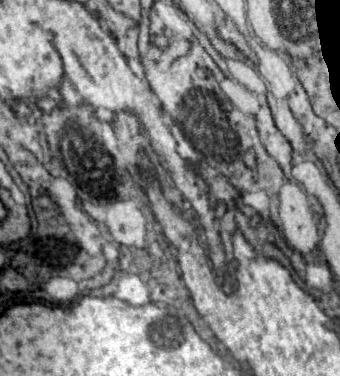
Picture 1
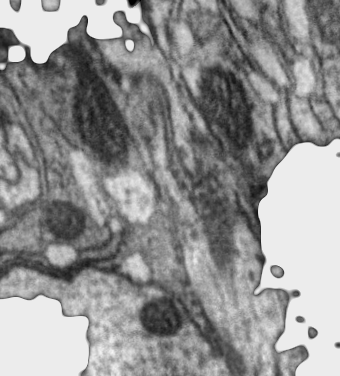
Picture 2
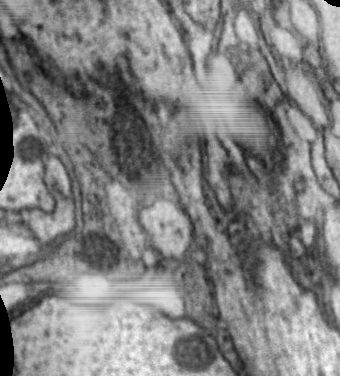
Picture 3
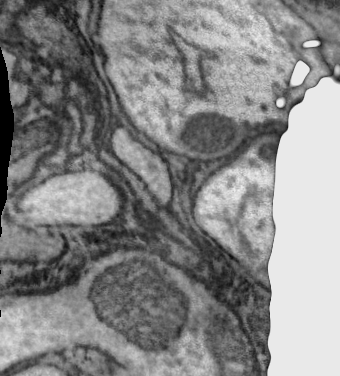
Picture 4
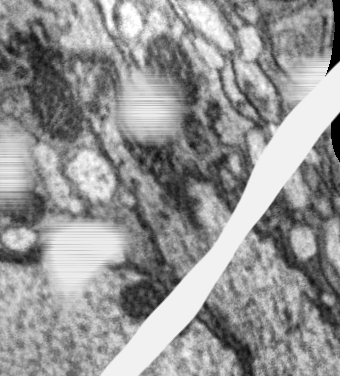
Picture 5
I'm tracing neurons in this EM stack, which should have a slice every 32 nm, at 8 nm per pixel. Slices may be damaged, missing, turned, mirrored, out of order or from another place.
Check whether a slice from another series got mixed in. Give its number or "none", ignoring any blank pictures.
4

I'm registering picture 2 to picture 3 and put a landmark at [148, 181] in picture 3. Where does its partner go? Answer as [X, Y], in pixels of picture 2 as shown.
[111, 147]

